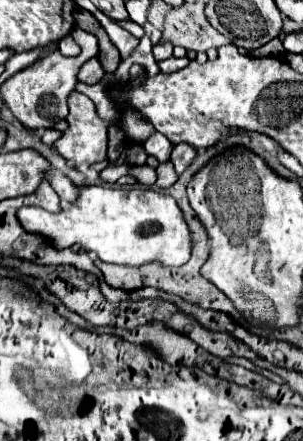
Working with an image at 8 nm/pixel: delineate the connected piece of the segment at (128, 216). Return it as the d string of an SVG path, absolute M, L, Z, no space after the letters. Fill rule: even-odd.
M82 187L76 201L58 213L42 207L20 207L16 213L24 231L40 235L52 247L78 247L94 251L104 263L142 265L160 261L166 267L184 265L190 259L190 231L184 215L170 195L150 189L112 189L112 187Z

